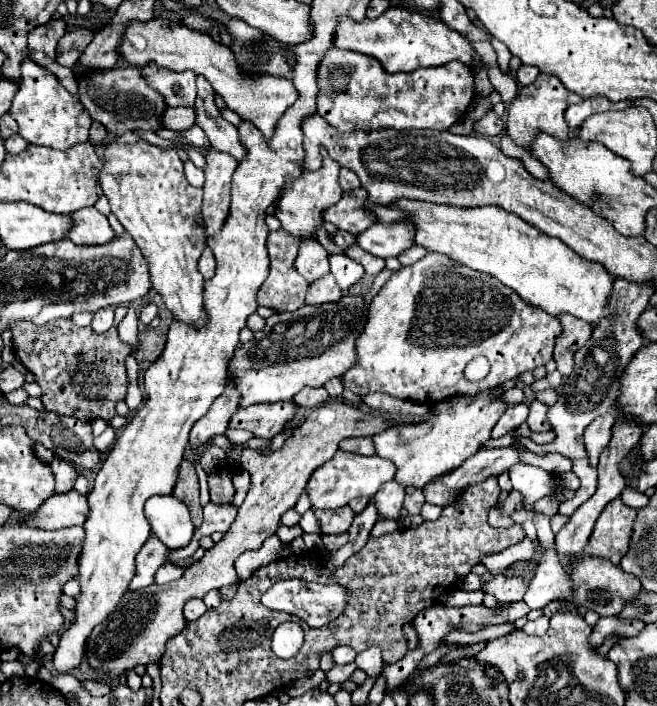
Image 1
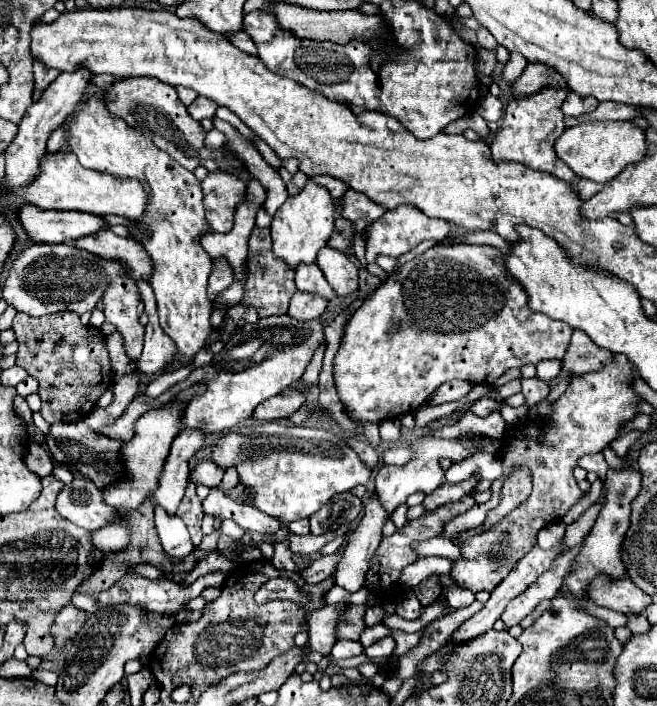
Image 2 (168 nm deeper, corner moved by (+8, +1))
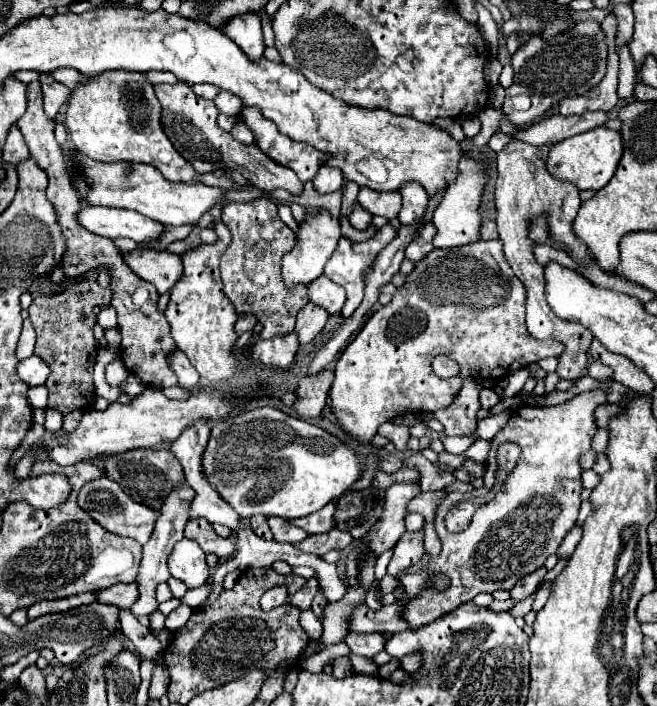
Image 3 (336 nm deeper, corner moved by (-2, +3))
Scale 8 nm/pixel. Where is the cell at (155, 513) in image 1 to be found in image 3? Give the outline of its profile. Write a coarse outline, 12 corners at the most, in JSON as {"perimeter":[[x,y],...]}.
{"perimeter":[[181,539],[169,555],[173,577],[195,589],[209,567],[197,541]]}

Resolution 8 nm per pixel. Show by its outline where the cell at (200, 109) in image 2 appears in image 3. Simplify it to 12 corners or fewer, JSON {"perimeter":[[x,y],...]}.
{"perimeter":[[221,91],[215,97],[219,113],[237,115],[239,97]]}

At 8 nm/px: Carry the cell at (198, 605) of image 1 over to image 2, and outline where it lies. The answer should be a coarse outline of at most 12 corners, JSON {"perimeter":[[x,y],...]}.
{"perimeter":[[227,573],[201,575],[183,587],[173,579],[123,575],[99,593],[101,605],[137,603],[147,611],[179,613]]}

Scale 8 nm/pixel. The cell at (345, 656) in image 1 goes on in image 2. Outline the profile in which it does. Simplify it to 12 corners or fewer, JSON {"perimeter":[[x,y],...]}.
{"perimeter":[[339,639],[331,649],[335,659],[363,653],[363,645],[351,639]]}

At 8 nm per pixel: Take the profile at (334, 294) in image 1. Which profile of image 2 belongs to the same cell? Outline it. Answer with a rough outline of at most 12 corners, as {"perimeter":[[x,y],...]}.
{"perimeter":[[297,291],[289,315],[313,321],[327,309],[323,297]]}

